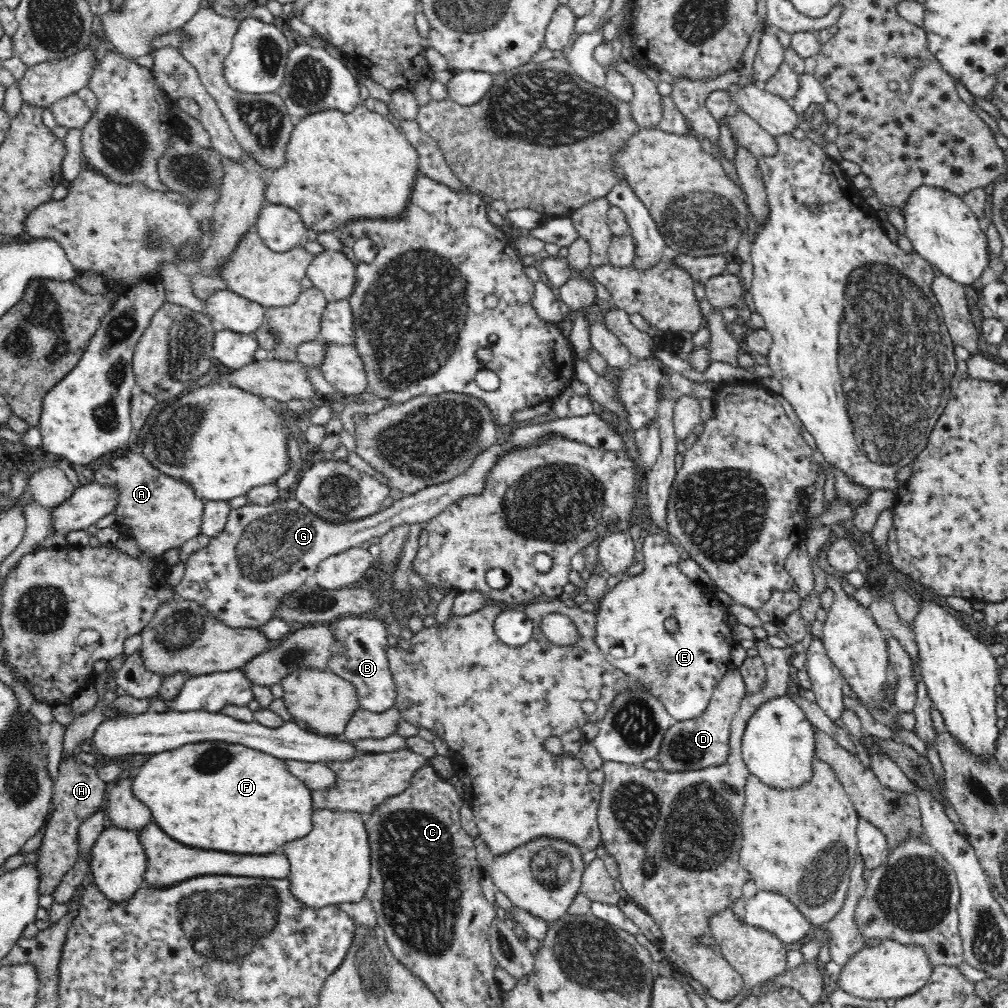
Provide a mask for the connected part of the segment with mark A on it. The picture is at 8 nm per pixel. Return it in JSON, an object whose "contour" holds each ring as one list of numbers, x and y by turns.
{"contour":[[130,451,121,458,106,460,93,472,92,481,119,486,121,497,113,510,123,518,119,533,134,538,138,547,150,557,159,558,203,532,205,501,195,495,188,483,164,474,142,453]]}

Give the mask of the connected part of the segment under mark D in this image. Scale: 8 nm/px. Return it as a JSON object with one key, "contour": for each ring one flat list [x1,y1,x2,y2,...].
{"contour":[[735,667,730,668,714,688,712,699,698,718,675,722,666,731,656,758,662,764,661,768,670,772,686,772,724,764,729,755,731,722,747,694,742,673]]}

